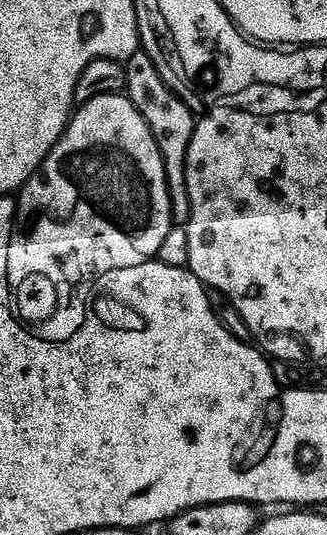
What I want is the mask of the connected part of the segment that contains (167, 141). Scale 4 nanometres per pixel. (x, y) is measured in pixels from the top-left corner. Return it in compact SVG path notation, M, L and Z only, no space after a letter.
M138 52L124 63L125 90L127 97L135 104L135 108L147 120L147 128L155 136L155 144L159 144L159 152L163 156L165 175L169 185L169 199L173 209L173 221L185 224L189 221L189 193L187 192L187 152L191 148L193 133L197 127L197 118L187 108L187 104L163 80L159 68L151 60L151 56Z

